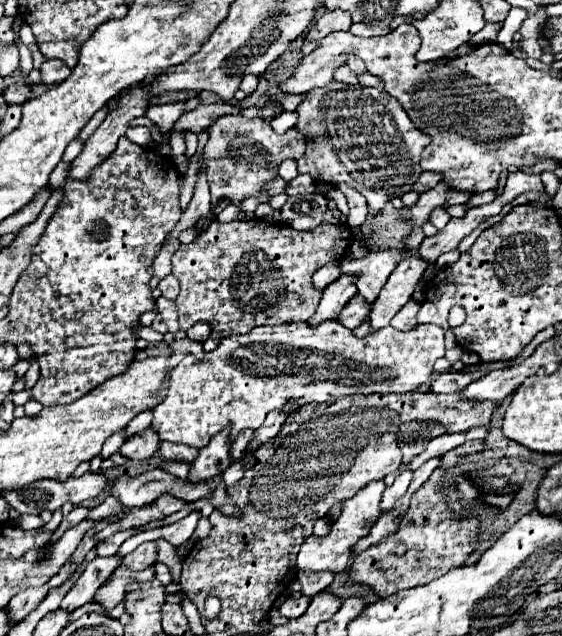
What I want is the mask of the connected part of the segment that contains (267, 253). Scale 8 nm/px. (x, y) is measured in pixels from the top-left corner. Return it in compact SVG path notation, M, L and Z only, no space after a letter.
M264 219L232 221L218 223L212 221L190 245L180 245L172 257L172 273L182 285L180 295L176 297L180 329L190 329L196 321L208 321L212 325L212 339L206 339L204 351L212 351L220 339L232 333L248 333L256 325L266 321L266 325L282 325L294 321L308 321L322 297L322 291L314 287L312 275L330 261L342 259L346 249L352 245L354 233L346 225L322 223L314 231L296 231L284 225L266 223Z

